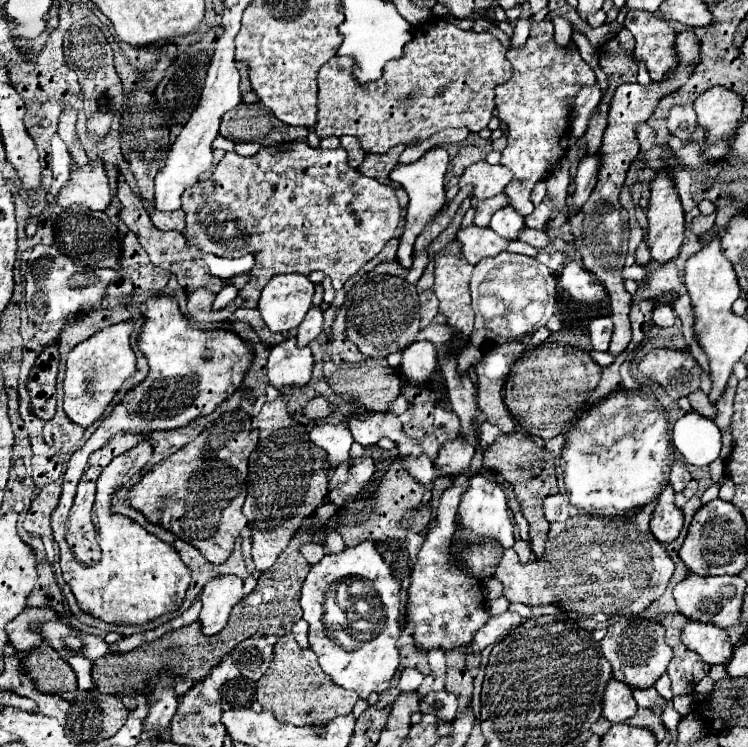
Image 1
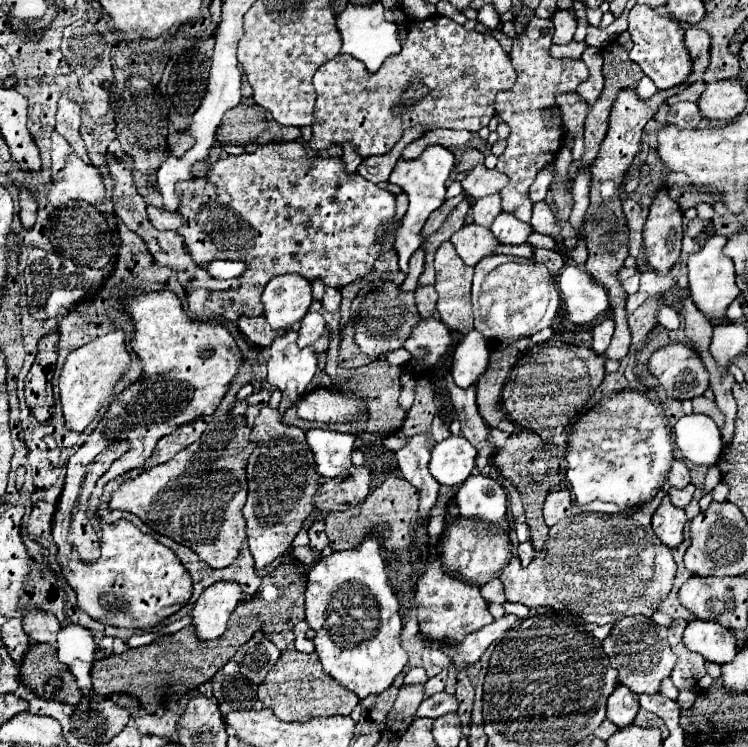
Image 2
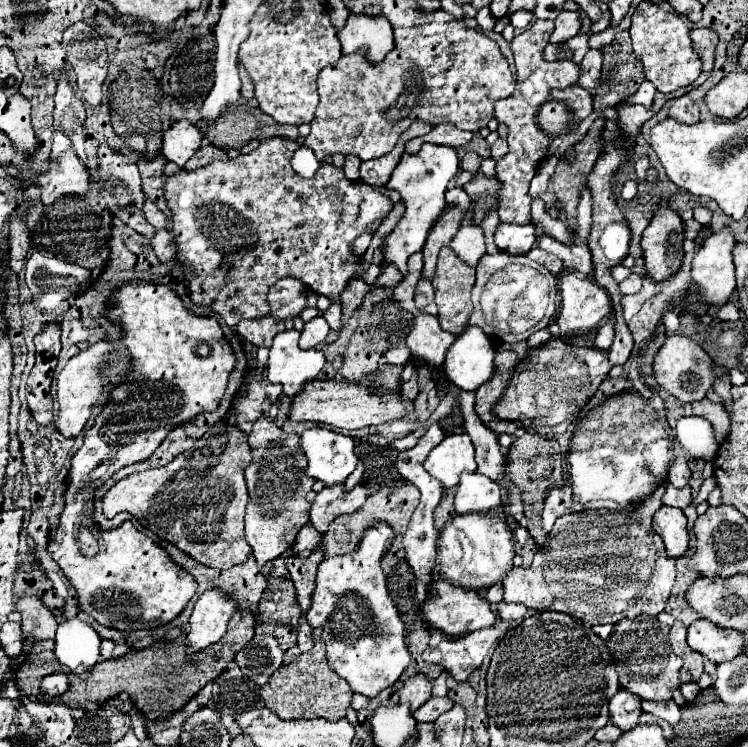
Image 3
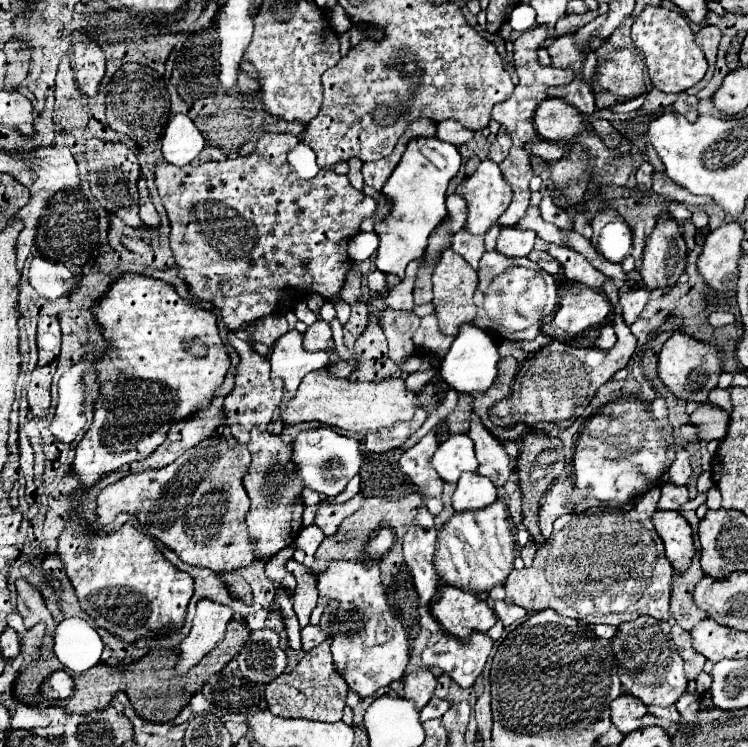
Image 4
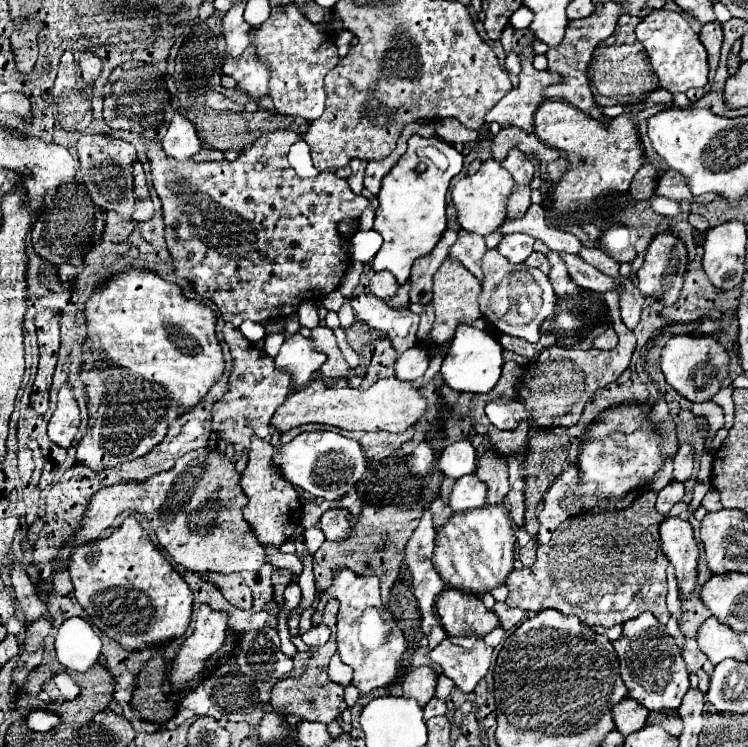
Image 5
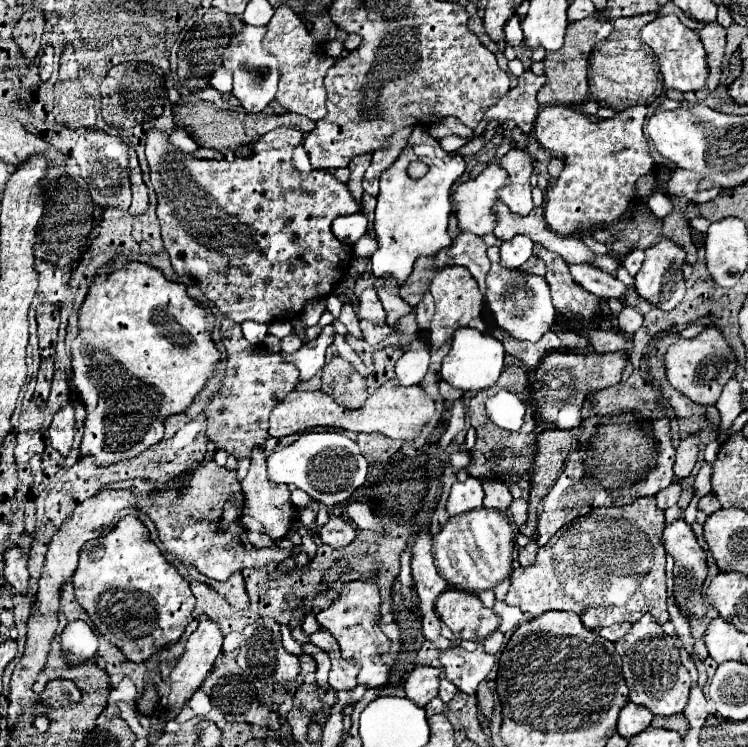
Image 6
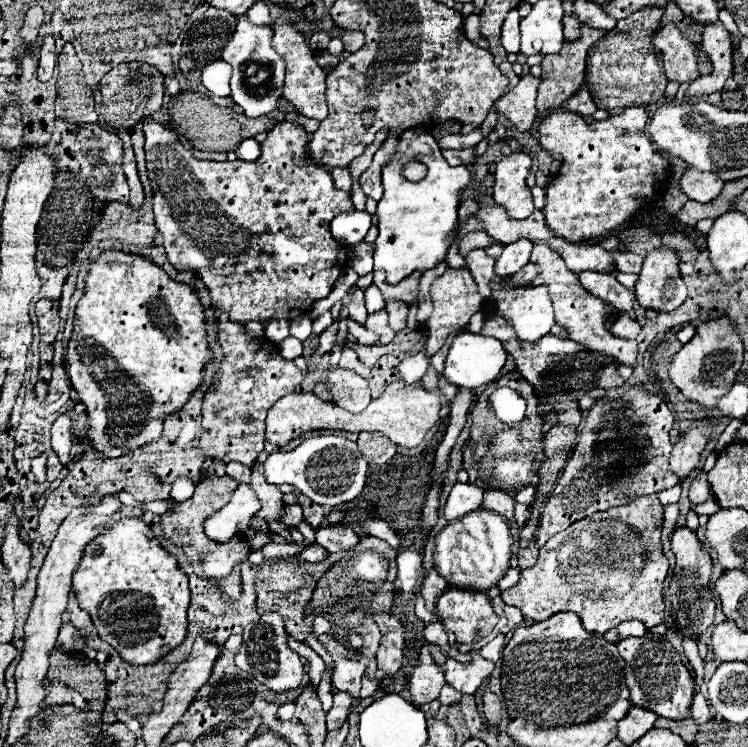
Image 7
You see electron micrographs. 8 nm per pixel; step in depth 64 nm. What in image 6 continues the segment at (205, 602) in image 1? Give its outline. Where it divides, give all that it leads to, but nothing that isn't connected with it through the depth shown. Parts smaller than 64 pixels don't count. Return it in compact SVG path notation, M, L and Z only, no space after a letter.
M202 614L196 632L190 634L188 640L186 640L186 652L182 654L182 658L176 662L176 666L174 666L172 672L170 672L170 696L168 696L168 702L166 702L166 712L164 712L164 716L158 720L160 726L164 726L164 722L176 718L178 712L182 710L184 702L186 702L186 700L192 696L192 692L204 682L204 678L208 676L208 672L212 670L212 664L214 664L216 656L222 652L222 640L224 640L224 634L222 634L220 624L214 622L214 620L210 620L206 614Z

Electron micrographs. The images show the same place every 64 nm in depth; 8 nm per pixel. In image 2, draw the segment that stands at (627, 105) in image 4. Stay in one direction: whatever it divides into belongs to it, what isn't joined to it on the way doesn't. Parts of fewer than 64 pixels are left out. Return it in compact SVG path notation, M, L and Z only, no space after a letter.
M643 77L640 80L636 90L641 100L647 100L658 91L652 80L648 77Z

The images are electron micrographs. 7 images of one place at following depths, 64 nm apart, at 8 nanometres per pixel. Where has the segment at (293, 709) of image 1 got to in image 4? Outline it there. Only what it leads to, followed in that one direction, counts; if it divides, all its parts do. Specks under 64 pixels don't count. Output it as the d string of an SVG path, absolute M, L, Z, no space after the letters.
M328 640L306 652L306 656L296 664L292 672L282 672L276 676L264 690L264 700L268 702L268 710L272 710L280 718L308 718L322 722L338 722L342 720L342 710L346 706L348 684L334 670Z

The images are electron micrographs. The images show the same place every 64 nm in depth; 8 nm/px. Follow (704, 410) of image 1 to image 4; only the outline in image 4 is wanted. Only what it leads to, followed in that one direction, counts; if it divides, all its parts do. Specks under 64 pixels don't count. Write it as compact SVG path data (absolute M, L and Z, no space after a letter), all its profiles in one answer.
M700 402L690 420L702 428L702 440L722 440L728 430L728 412L712 402Z

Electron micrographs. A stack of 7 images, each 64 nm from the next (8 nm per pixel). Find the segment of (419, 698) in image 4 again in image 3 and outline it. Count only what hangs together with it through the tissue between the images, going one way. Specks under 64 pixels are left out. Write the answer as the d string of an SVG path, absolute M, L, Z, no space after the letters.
M424 674L412 676L400 690L400 704L410 704L410 712L418 710L430 698L430 680Z

